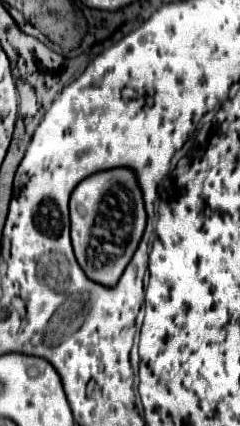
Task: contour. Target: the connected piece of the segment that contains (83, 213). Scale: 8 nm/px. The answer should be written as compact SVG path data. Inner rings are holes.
M109 168L95 172L81 180L69 200L71 212L71 240L79 266L83 272L103 284L117 284L125 266L129 264L133 252L145 230L145 208L143 194L135 180L131 168Z

